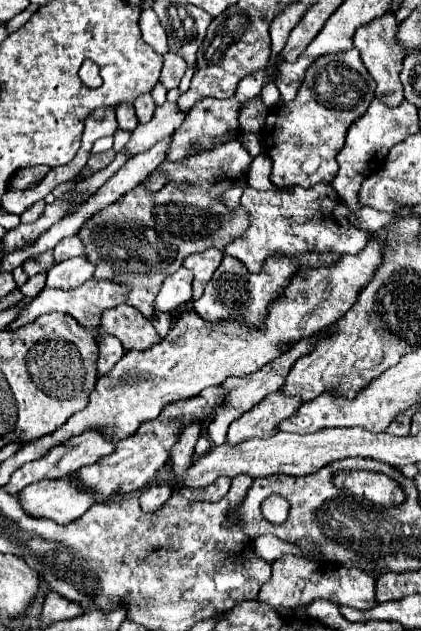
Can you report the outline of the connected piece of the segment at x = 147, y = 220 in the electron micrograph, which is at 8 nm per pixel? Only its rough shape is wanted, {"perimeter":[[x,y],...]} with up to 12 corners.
{"perimeter":[[236,139],[154,171],[78,231],[94,277],[161,338],[164,265],[224,251],[250,225],[220,199],[248,187]]}

